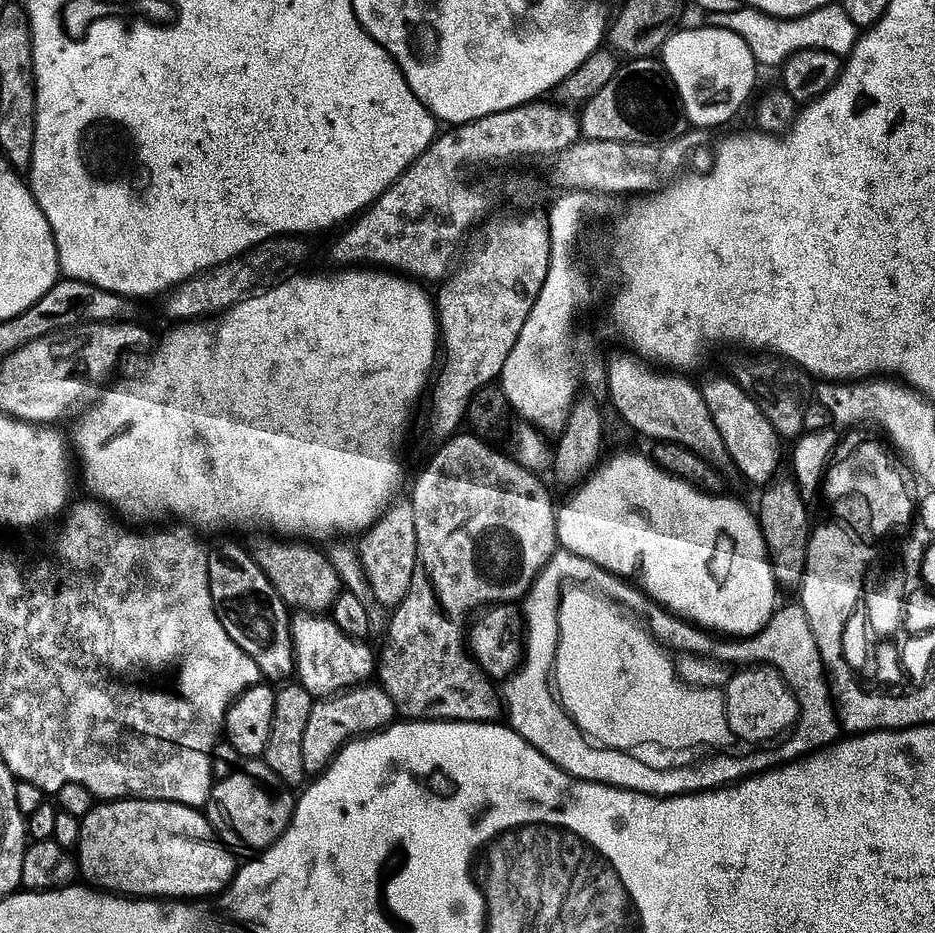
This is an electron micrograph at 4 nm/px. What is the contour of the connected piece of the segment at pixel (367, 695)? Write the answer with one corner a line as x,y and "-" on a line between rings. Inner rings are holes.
357,686
341,695
324,698
314,704
312,717
309,725
306,726
304,742
304,760
309,773
323,773
328,765
332,763
337,751
343,748
345,744
371,733
381,733
397,723
398,709
395,702
391,700
390,694
384,692
380,686
368,687

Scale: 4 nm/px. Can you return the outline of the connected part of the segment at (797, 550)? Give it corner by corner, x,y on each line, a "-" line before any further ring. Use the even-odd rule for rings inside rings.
777,479
763,489
764,497
760,500
758,507
758,519
760,529
766,538
768,557
772,559
774,574
780,578
784,572
796,572
793,576
783,577
782,584
788,588
800,586
803,582
804,571
807,566
807,550
811,541
814,521
808,517
808,504
805,493
795,479

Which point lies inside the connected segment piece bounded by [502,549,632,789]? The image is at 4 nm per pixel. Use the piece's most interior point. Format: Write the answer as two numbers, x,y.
532,702

